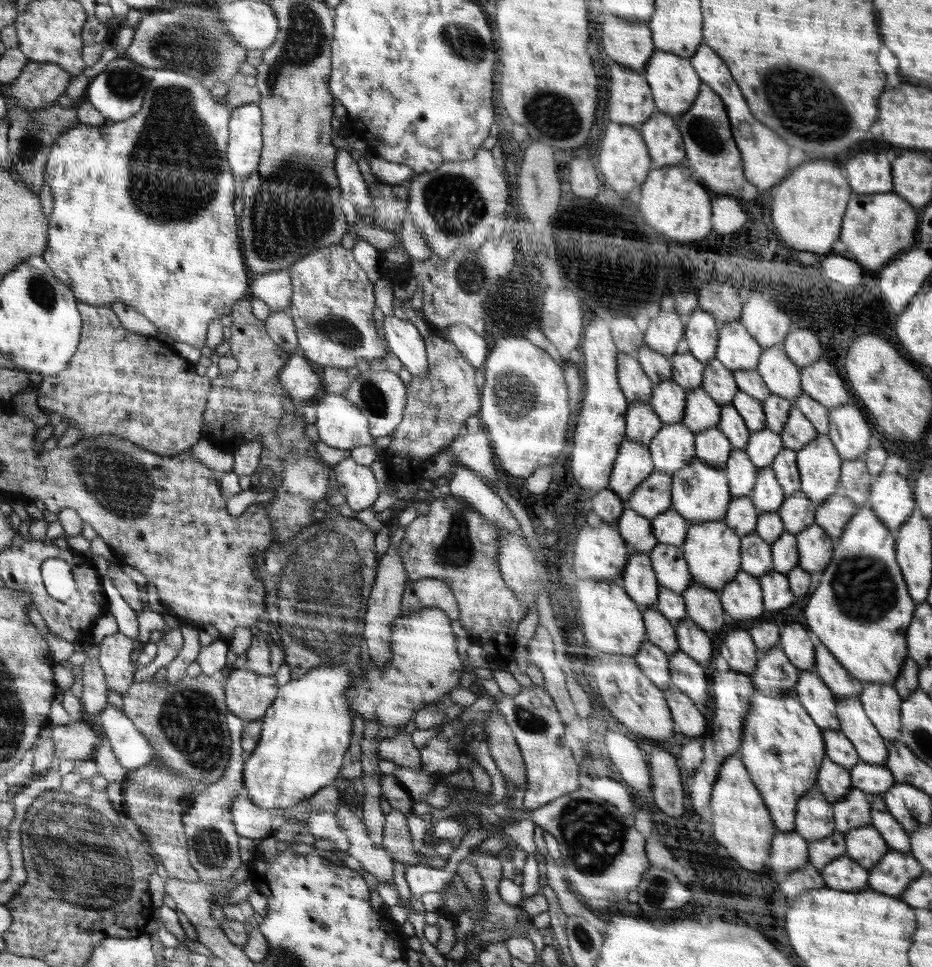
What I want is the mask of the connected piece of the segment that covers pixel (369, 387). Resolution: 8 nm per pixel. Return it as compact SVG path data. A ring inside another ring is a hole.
M373 366L369 371L361 372L352 382L344 396L353 402L367 416L369 433L374 437L388 436L398 428L403 419L407 404L407 388L399 375Z

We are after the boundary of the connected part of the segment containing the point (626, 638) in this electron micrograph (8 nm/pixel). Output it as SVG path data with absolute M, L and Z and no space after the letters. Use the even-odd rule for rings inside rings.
M579 580L576 596L582 618L582 630L587 645L598 654L622 655L634 658L642 643L647 640L642 608L624 590L623 585L612 580Z

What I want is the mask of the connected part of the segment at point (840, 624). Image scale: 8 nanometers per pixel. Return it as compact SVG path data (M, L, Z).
M869 502L858 506L858 511L848 521L842 536L836 542L820 584L810 594L804 609L808 628L818 636L835 660L862 683L886 683L893 686L908 657L906 633L916 604L910 598L896 560L895 540L895 533L875 515Z

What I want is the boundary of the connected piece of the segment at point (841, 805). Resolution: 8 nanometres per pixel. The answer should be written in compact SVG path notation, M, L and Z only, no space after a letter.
M850 788L842 800L830 804L835 830L845 835L850 829L871 824L871 800L866 793Z

